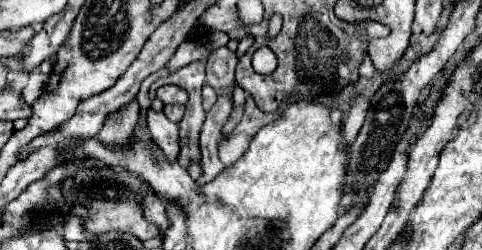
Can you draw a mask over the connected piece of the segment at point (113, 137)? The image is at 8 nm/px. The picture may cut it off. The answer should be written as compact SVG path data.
M134 100L134 102L126 104L124 108L120 108L118 112L106 116L102 130L98 132L98 138L104 140L106 144L112 144L112 146L114 144L126 146L128 138L130 138L126 134L134 132L134 126L138 124L138 118L140 118L140 104Z

